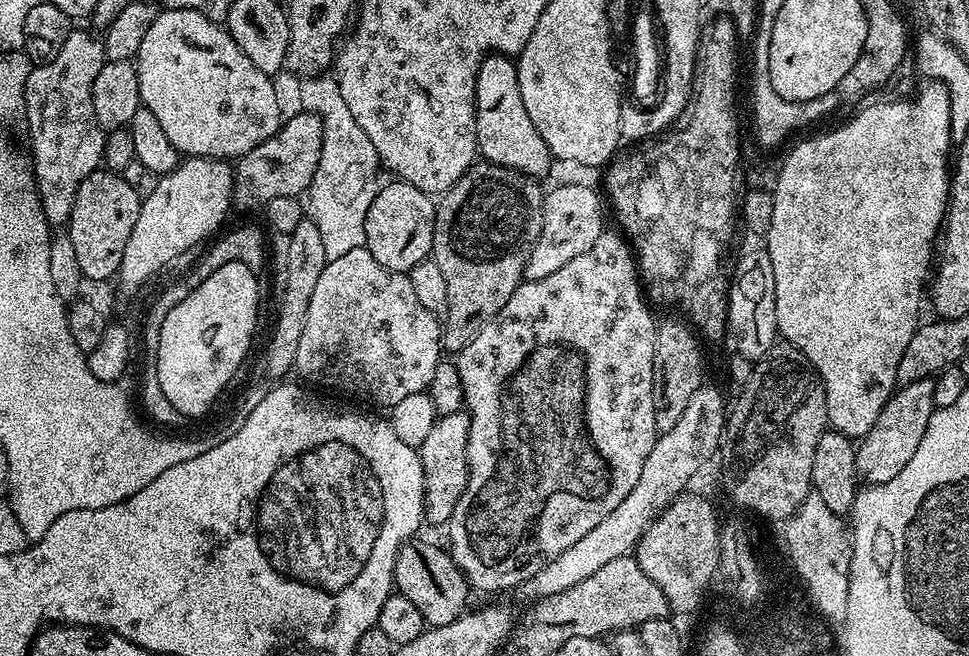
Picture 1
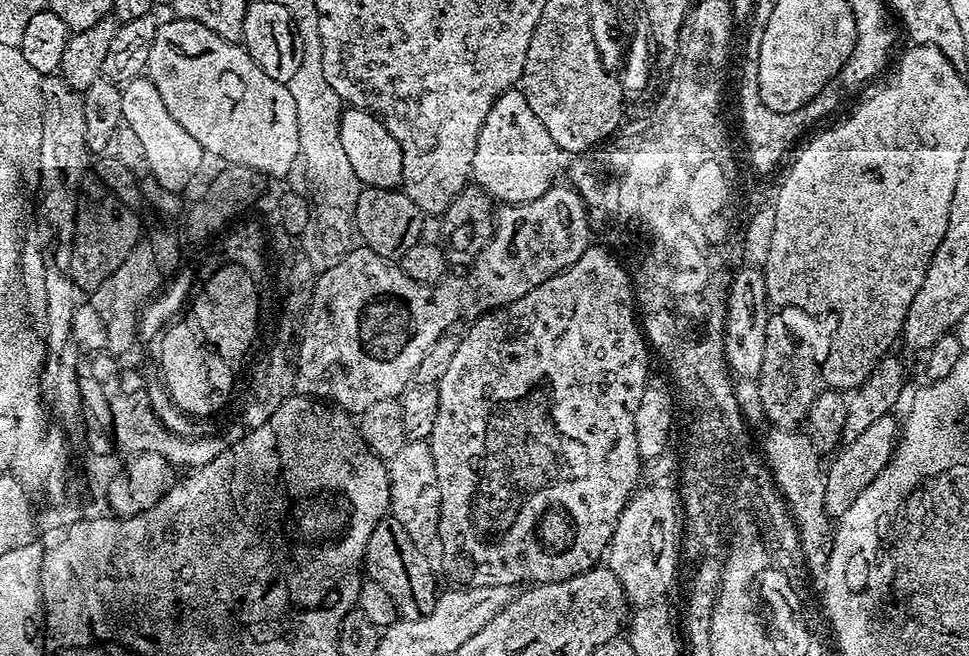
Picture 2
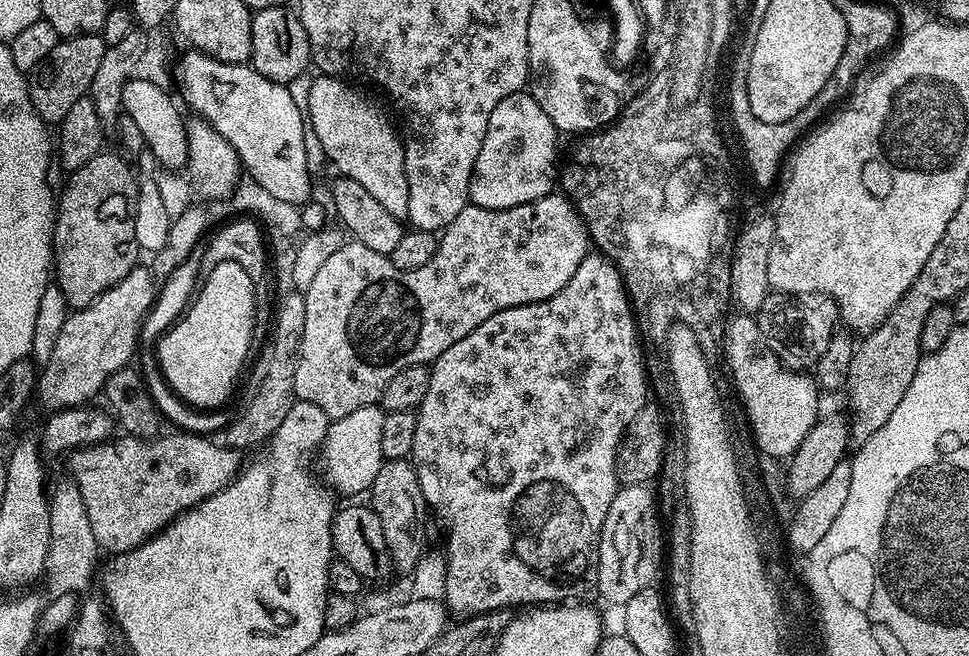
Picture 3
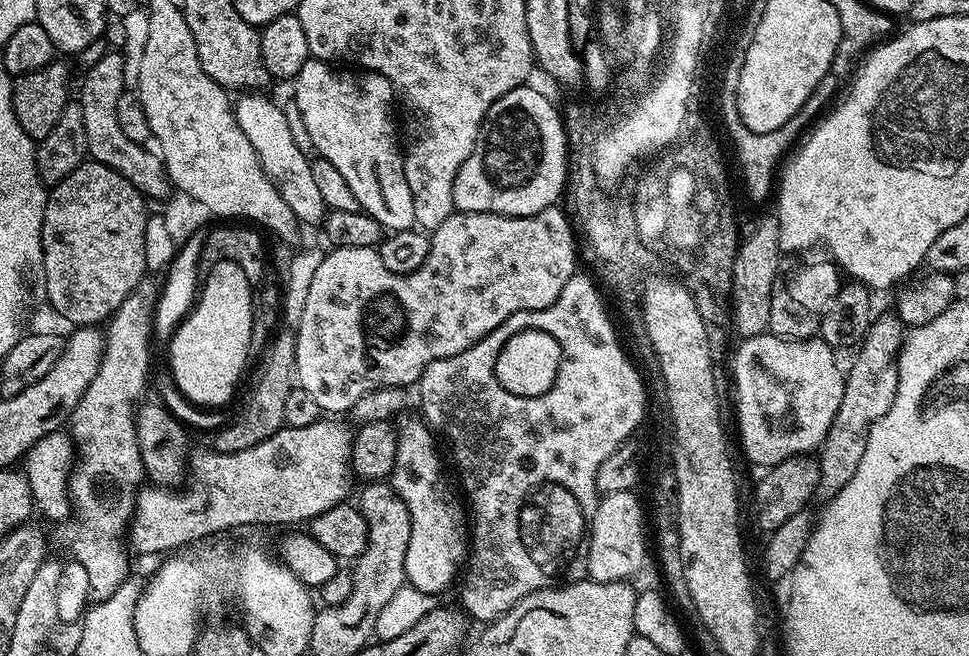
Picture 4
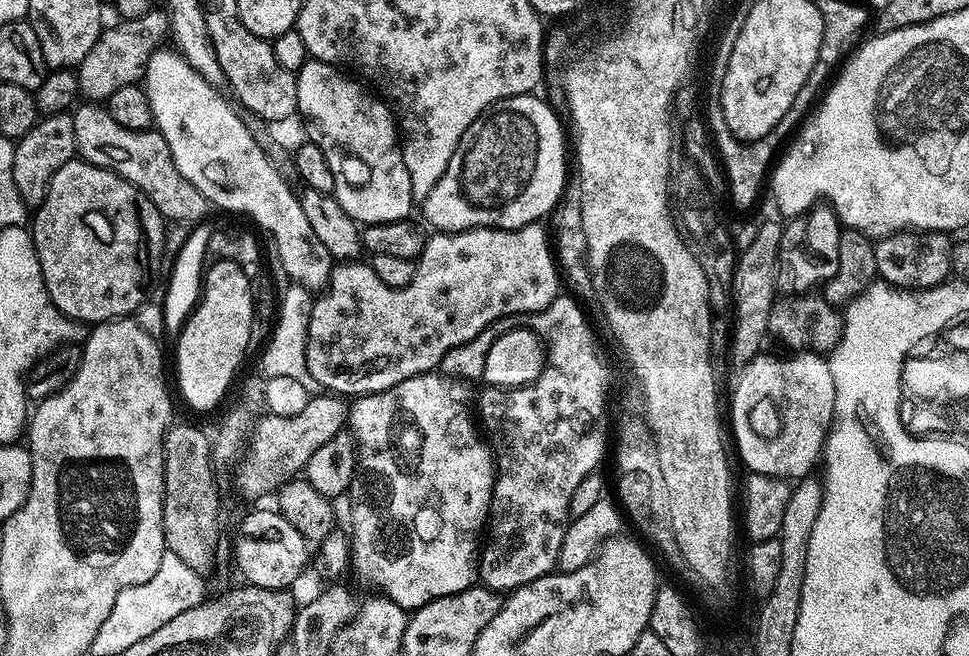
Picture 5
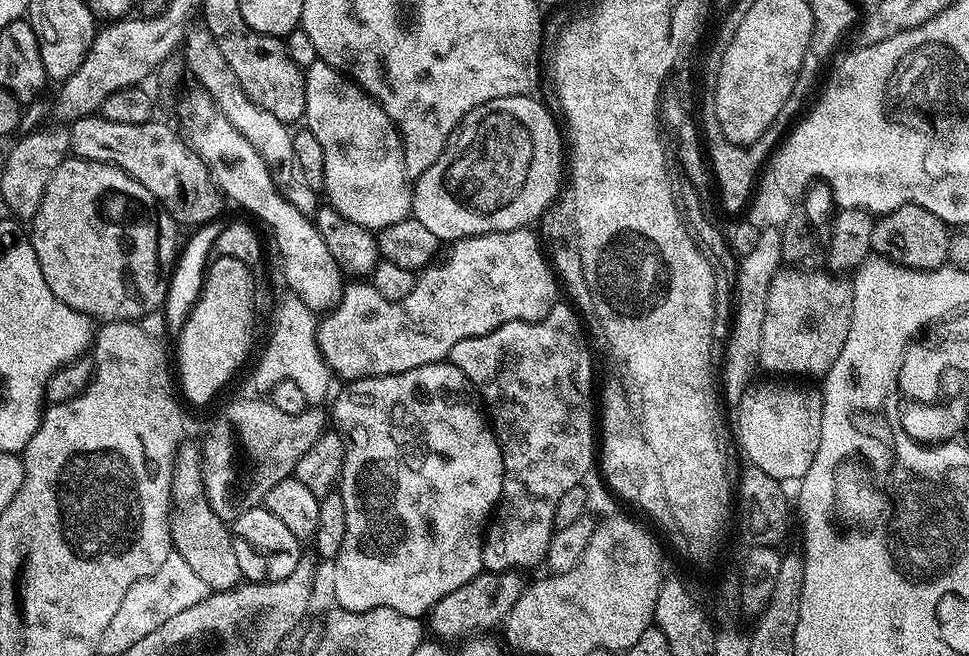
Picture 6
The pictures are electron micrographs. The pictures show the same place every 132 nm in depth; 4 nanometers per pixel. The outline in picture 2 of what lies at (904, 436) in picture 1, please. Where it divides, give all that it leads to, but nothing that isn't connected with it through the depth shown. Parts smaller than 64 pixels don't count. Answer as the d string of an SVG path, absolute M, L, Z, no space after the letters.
M889 414L878 418L878 422L873 422L867 430L858 434L858 438L847 441L831 457L832 465L827 465L824 478L825 510L829 517L838 518L846 514L846 510L854 506L854 498L858 498L858 494L866 490L866 486L870 486L870 482L874 482L874 478L878 478L878 474L882 474L885 466L892 461L898 447L898 437L902 432L901 425L894 417L895 415Z

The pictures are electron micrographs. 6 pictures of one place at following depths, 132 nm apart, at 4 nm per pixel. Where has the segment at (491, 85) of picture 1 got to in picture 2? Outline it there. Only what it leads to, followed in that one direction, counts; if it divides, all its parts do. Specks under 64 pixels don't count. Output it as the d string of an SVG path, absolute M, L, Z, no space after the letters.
M513 90L504 92L494 102L494 106L490 106L490 114L486 114L486 122L482 122L482 134L478 134L478 146L474 150L474 162L472 163L472 180L479 187L483 188L493 201L504 203L504 206L515 206L517 204L525 204L534 198L542 198L542 194L546 194L546 190L550 190L557 183L556 175L561 175L562 164L560 168L560 159L562 153L560 148L554 142L554 138L550 138L550 130L546 130L546 126L542 126L542 122L538 122L538 114L534 114L534 110L530 110L530 102L524 97L523 91Z

